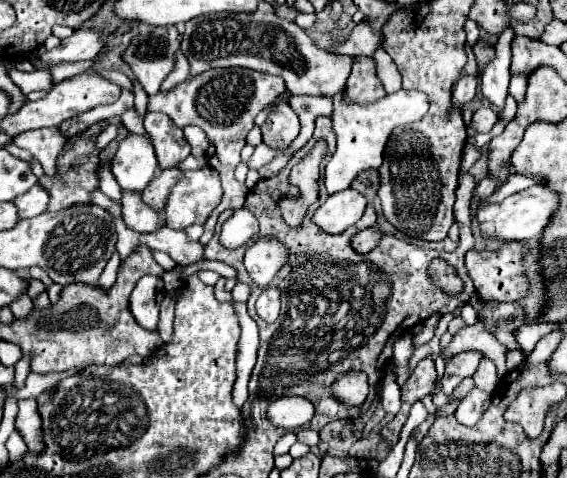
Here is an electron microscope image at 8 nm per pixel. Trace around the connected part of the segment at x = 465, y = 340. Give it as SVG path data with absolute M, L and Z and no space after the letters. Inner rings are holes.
M477 321L475 325L467 327L467 329L457 331L457 335L453 337L453 341L449 343L449 347L447 347L447 351L443 355L447 359L447 357L451 357L455 353L469 351L469 349L481 351L485 357L489 357L495 363L499 377L503 377L507 373L505 355L507 355L509 349L505 345L501 345L501 343L495 343L493 333L487 331L487 327L481 321Z

